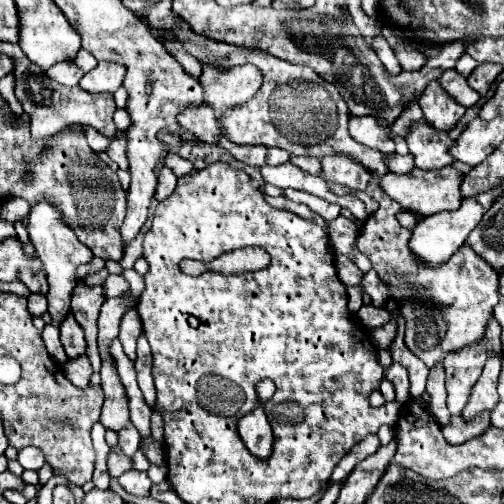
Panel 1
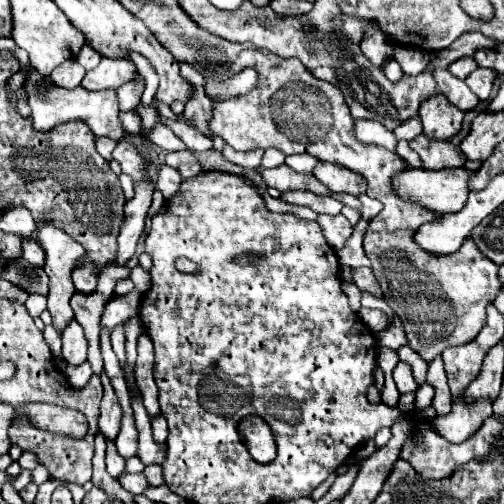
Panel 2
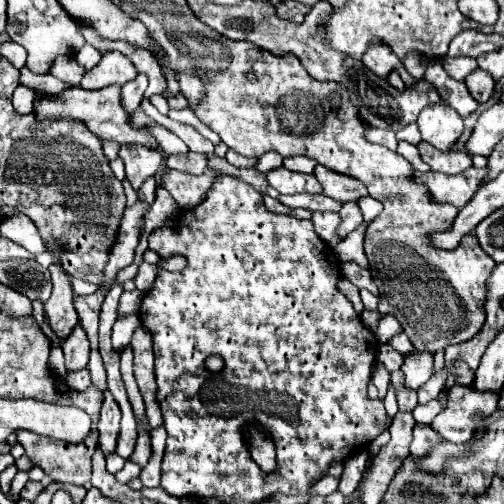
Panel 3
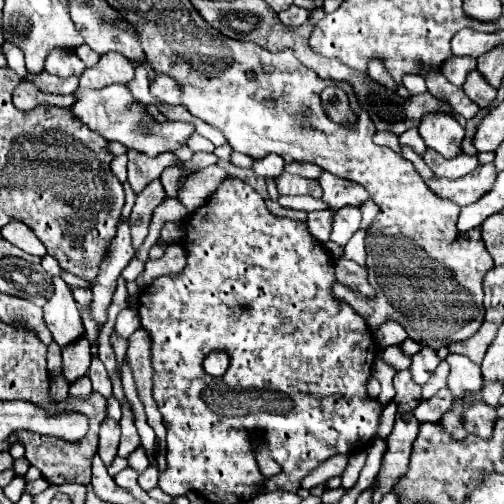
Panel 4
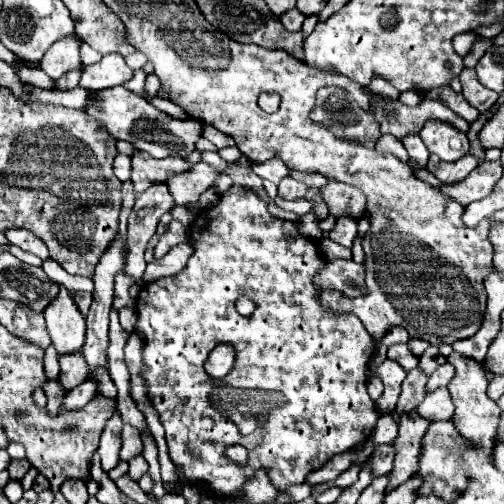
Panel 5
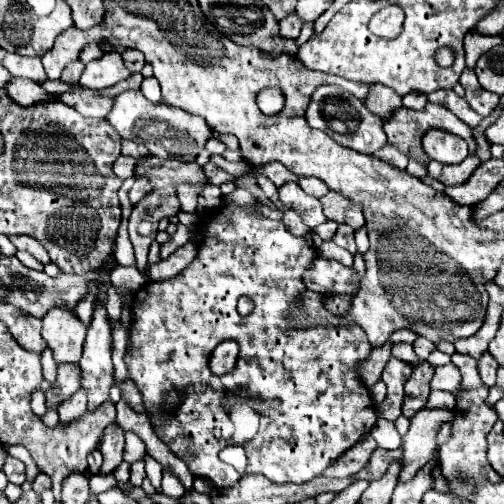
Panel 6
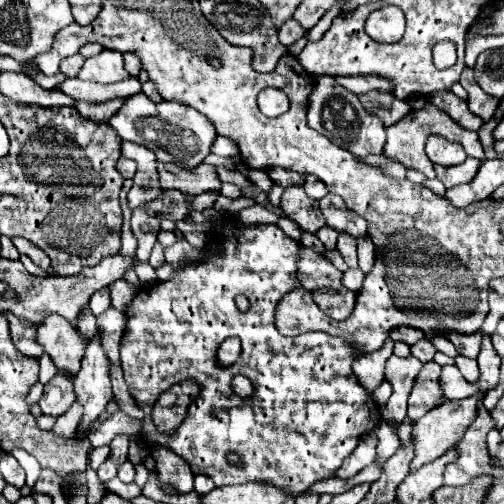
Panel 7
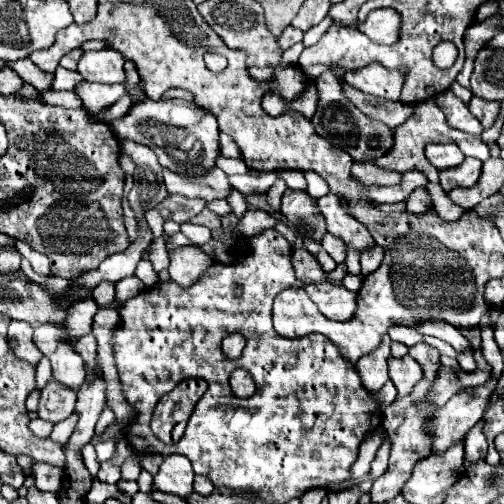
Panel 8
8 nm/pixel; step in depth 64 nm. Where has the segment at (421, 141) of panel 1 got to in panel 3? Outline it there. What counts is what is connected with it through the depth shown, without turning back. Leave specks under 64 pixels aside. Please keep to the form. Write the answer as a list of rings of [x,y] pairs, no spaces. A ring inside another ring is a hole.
[[[428,142],[416,144],[422,160],[434,170],[434,172],[444,172],[444,174],[460,174],[466,168],[470,168],[472,160],[468,154],[458,152],[458,150],[448,150],[440,152],[438,148],[432,148]]]

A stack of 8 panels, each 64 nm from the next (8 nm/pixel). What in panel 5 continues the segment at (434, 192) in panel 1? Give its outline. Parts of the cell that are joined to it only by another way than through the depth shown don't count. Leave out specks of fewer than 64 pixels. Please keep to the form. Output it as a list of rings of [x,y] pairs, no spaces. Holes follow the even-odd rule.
[[[482,162],[464,180],[456,184],[440,184],[438,190],[448,194],[452,200],[460,202],[462,206],[468,206],[470,202],[486,198],[494,190],[494,184],[500,180],[500,172],[502,172],[500,162]]]

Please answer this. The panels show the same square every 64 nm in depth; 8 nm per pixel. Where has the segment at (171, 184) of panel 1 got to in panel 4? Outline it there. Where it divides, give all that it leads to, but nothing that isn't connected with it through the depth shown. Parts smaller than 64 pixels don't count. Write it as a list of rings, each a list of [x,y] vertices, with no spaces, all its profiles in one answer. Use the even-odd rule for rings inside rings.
[[[208,166],[202,172],[180,180],[178,202],[184,204],[188,212],[194,212],[208,200],[208,196],[220,186],[224,178],[228,178],[228,174],[220,166]]]

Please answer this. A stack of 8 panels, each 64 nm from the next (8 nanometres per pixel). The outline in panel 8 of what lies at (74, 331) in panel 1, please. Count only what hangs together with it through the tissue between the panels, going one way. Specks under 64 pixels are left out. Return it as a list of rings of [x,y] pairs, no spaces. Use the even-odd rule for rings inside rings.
[[[50,380],[42,388],[38,416],[56,424],[74,412],[74,404],[76,404],[76,392],[72,392],[72,388],[56,380]]]

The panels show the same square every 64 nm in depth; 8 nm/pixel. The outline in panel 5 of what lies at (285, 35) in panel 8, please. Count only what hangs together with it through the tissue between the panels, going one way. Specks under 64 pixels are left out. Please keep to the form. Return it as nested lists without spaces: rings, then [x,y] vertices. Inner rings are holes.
[[[292,8],[292,10],[284,12],[284,16],[280,16],[280,22],[282,22],[282,24],[284,24],[284,28],[286,28],[286,30],[290,30],[290,32],[300,30],[304,20],[306,20],[306,16],[304,16],[298,8]]]

